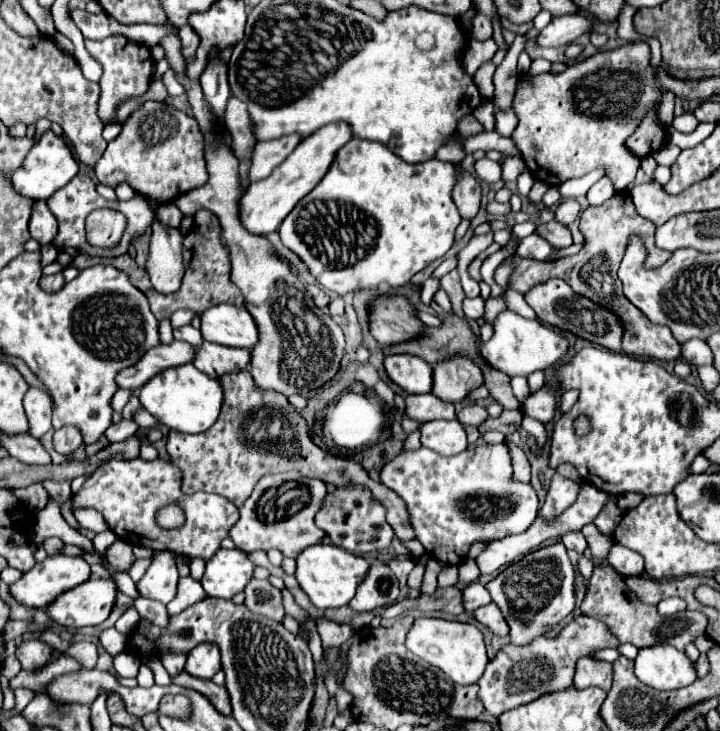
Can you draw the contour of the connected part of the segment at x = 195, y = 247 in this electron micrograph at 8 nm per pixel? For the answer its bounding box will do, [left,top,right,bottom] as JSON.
[109,209,243,319]

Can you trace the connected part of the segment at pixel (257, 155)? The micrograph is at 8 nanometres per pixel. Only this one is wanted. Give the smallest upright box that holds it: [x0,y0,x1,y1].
[247,135,301,181]

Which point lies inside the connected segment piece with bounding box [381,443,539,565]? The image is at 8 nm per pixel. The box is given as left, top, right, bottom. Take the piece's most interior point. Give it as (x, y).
(435, 488)

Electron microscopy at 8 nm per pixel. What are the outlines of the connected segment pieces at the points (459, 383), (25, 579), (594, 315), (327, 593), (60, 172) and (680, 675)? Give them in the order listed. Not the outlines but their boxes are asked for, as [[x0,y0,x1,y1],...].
[[431,355,483,401],[9,557,89,609],[525,279,621,351],[295,545,369,609],[13,129,79,199],[635,645,697,691]]

